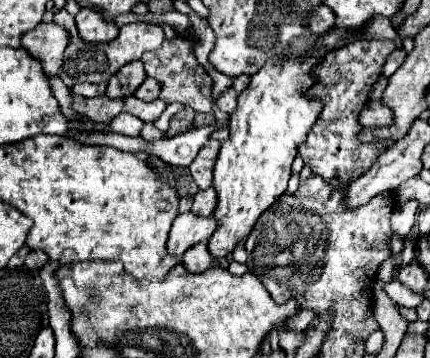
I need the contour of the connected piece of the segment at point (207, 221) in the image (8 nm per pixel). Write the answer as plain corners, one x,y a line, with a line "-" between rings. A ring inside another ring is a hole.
192,211
182,213
174,219
174,225
170,229
168,239
168,253
182,257
186,249
190,249
198,241
206,241
212,237
212,233
218,229
220,221
216,217
200,217

